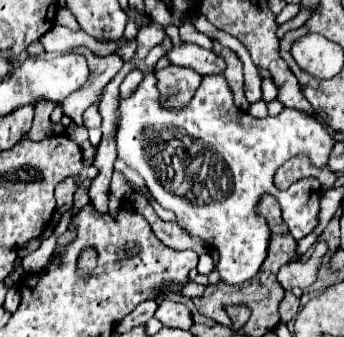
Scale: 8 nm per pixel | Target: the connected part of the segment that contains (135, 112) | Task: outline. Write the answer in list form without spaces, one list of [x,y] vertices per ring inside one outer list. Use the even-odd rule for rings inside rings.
[[[146,72],[144,80],[136,88],[136,92],[122,102],[120,106],[120,118],[118,118],[118,132],[116,132],[116,144],[118,144],[118,158],[126,162],[128,168],[136,170],[150,194],[158,200],[158,204],[166,210],[172,210],[178,218],[178,222],[184,224],[184,230],[192,236],[202,238],[210,248],[214,248],[220,254],[220,260],[216,264],[216,270],[222,278],[222,282],[236,286],[244,280],[250,280],[262,266],[268,250],[268,238],[270,230],[268,224],[256,216],[254,206],[260,198],[260,194],[272,194],[282,208],[282,218],[288,224],[292,236],[296,240],[304,238],[312,232],[312,228],[318,224],[318,210],[320,210],[320,182],[314,177],[306,177],[292,184],[288,190],[278,190],[274,186],[274,174],[280,168],[282,162],[290,158],[290,154],[278,154],[286,152],[286,148],[278,148],[280,142],[280,130],[276,128],[276,134],[272,136],[272,124],[264,124],[264,120],[258,120],[254,116],[248,116],[232,102],[232,90],[228,90],[228,82],[222,74],[202,76],[202,82],[192,96],[190,104],[184,108],[168,110],[160,104],[160,92],[156,86],[154,72]],[[198,172],[198,182],[192,182],[192,176]]]

